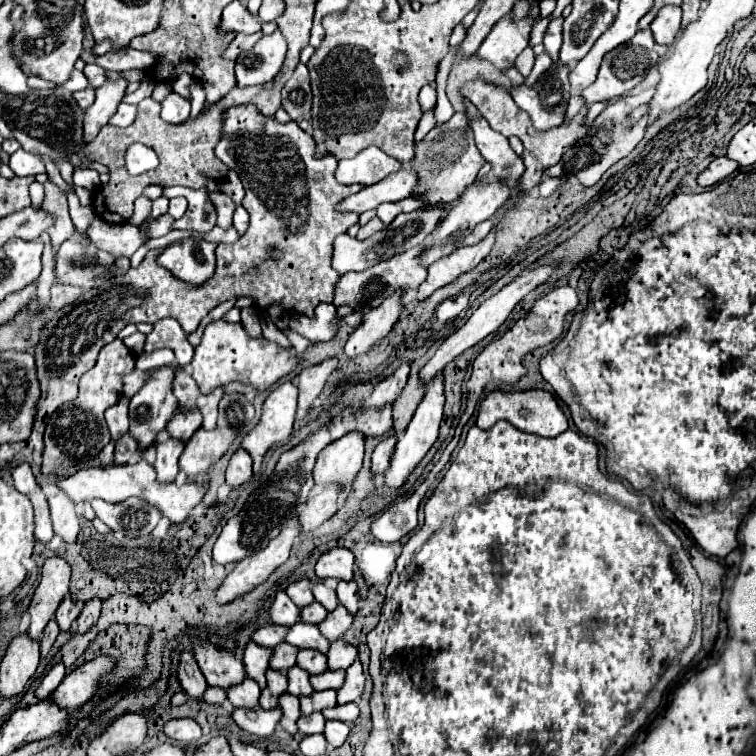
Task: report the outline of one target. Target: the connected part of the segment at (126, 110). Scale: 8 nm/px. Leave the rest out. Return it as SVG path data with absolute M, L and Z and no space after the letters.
M120 103L117 112L108 121L109 124L118 127L128 127L136 117L137 106L132 104Z

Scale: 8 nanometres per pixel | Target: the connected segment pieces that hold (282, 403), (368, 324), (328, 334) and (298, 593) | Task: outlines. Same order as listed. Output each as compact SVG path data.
M292 381L278 385L264 401L262 417L258 425L244 437L242 447L254 459L254 471L260 471L264 453L278 441L284 441L292 433L292 423L296 415L298 387Z
M398 289L398 293L392 293L386 297L378 307L370 309L370 313L364 315L362 325L350 335L346 343L346 355L348 357L358 357L366 353L376 341L386 337L392 329L392 325L398 321L404 305L402 305L402 295L406 291Z
M320 303L316 307L314 319L308 319L303 315L298 318L292 316L289 327L306 339L310 339L312 343L316 343L316 341L330 341L340 329L340 323L342 323L342 317L338 317L336 307L332 303Z
M308 579L290 583L290 585L286 587L286 595L288 595L298 607L306 607L306 605L310 605L310 603L314 601L312 589L310 589L310 581L308 581Z

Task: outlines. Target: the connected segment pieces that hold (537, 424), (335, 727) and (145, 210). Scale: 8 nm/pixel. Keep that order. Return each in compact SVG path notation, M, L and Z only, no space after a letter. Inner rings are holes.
M496 389L496 391L488 393L486 399L480 401L476 425L480 429L490 429L500 419L510 421L520 431L542 435L542 437L556 437L568 429L568 419L564 417L564 413L558 407L552 393L548 393L544 389L528 389L528 391L500 391L500 389Z
M326 721L326 729L324 729L324 737L328 741L330 747L340 747L346 737L350 733L350 727L342 721Z
M138 197L136 199L136 209L134 209L134 215L130 219L130 223L134 225L142 225L148 217L150 217L150 211L152 211L152 201L148 197Z

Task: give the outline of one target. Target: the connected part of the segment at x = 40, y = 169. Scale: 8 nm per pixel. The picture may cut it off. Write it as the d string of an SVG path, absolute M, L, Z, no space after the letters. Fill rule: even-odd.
M18 149L14 155L10 155L10 169L20 175L20 177L26 177L26 175L38 175L38 173L44 173L44 163L38 155L32 155L24 149Z

